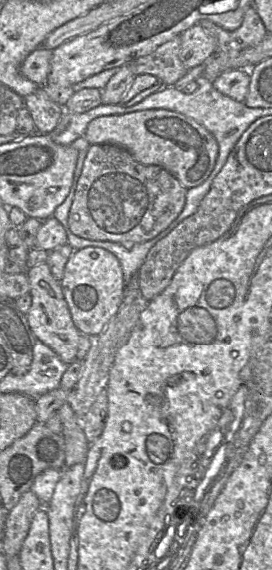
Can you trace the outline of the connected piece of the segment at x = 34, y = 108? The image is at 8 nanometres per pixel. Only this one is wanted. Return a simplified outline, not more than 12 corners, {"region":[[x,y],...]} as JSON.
{"region":[[39,86],[24,98],[35,131],[51,134],[65,109]]}

